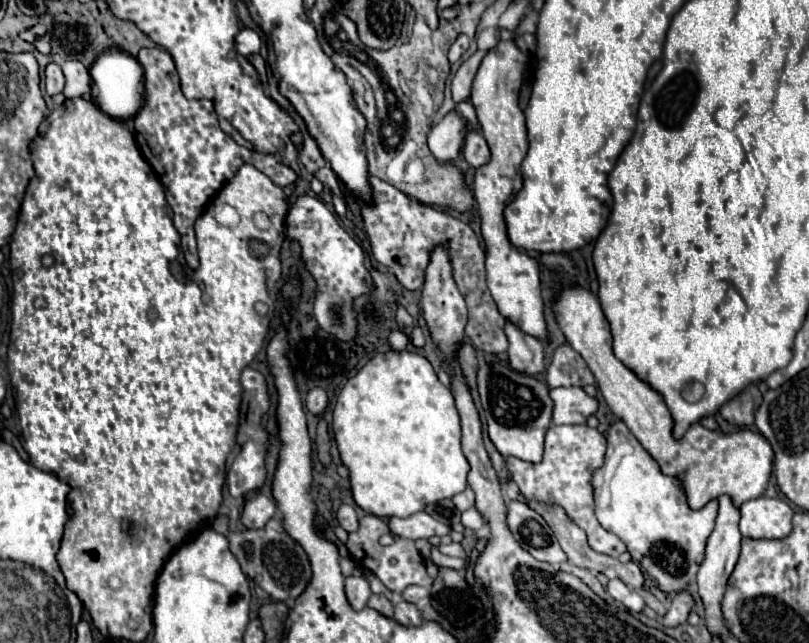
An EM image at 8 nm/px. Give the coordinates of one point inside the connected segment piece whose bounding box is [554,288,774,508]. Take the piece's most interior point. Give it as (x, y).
(710, 463)

